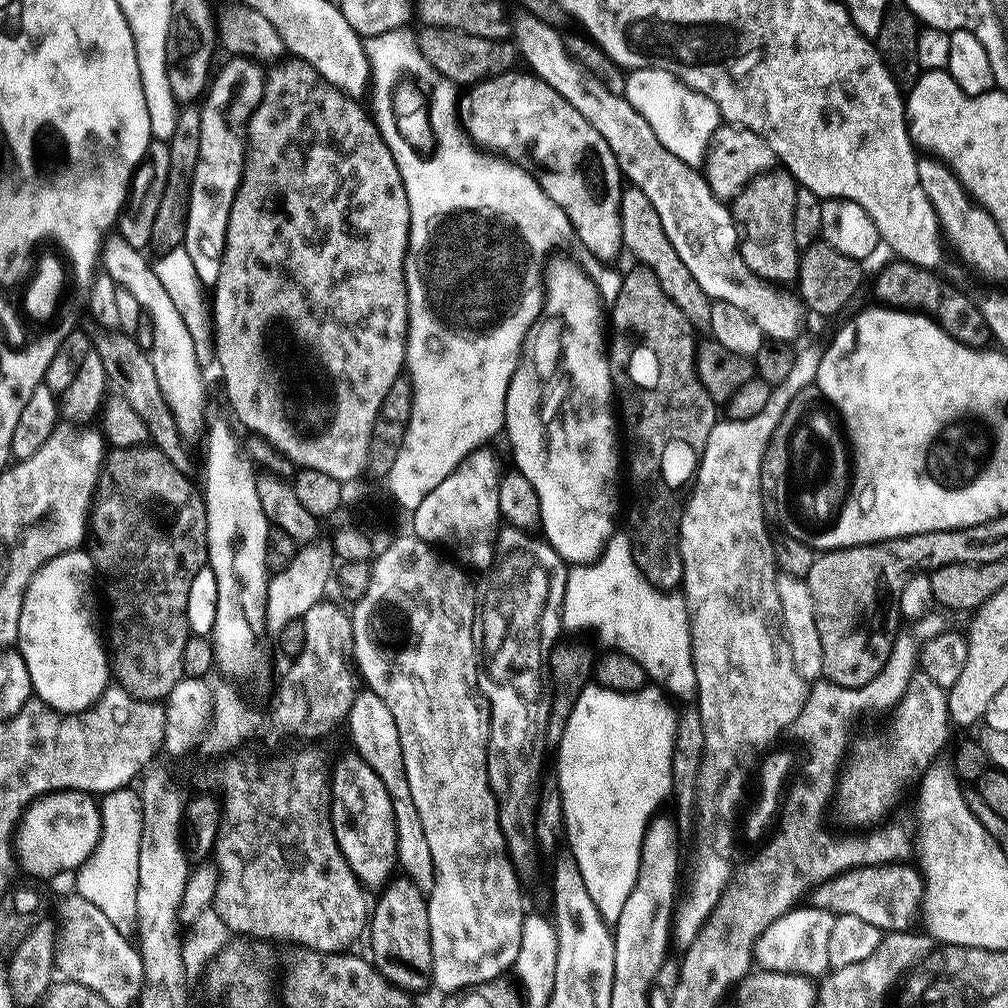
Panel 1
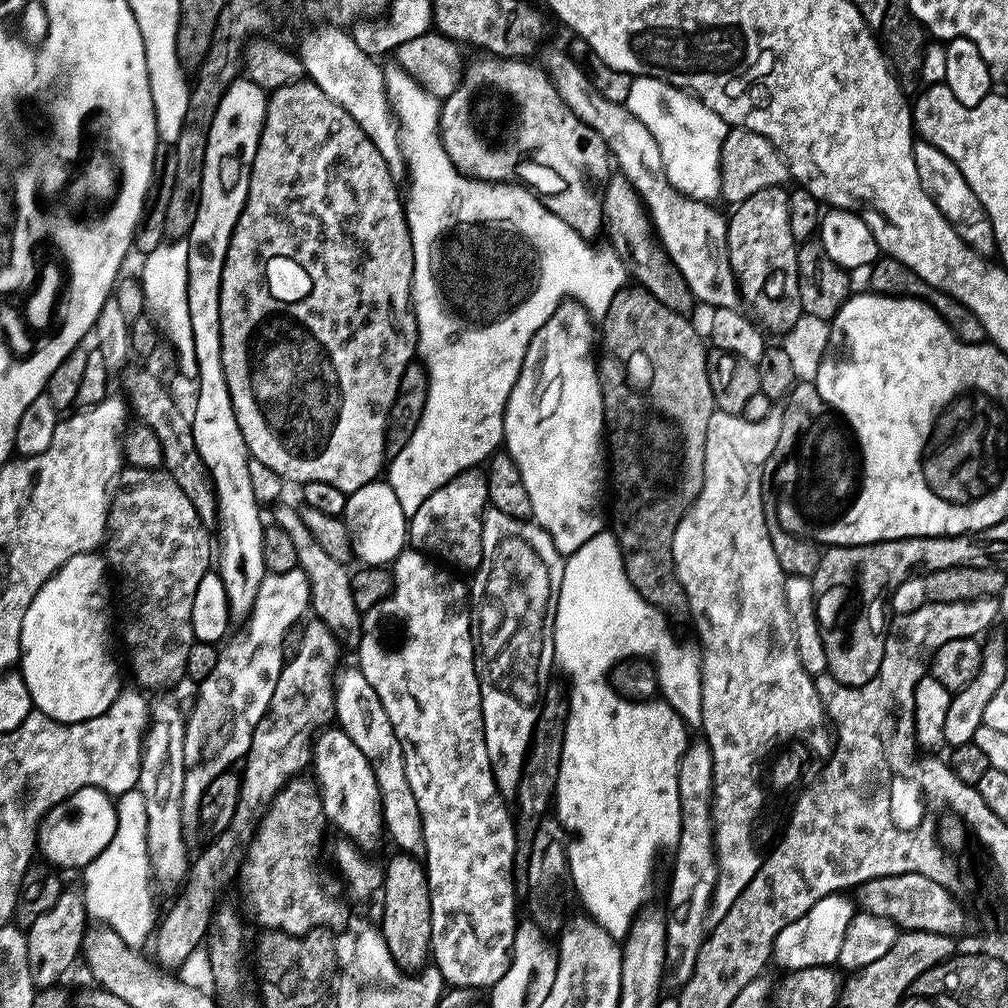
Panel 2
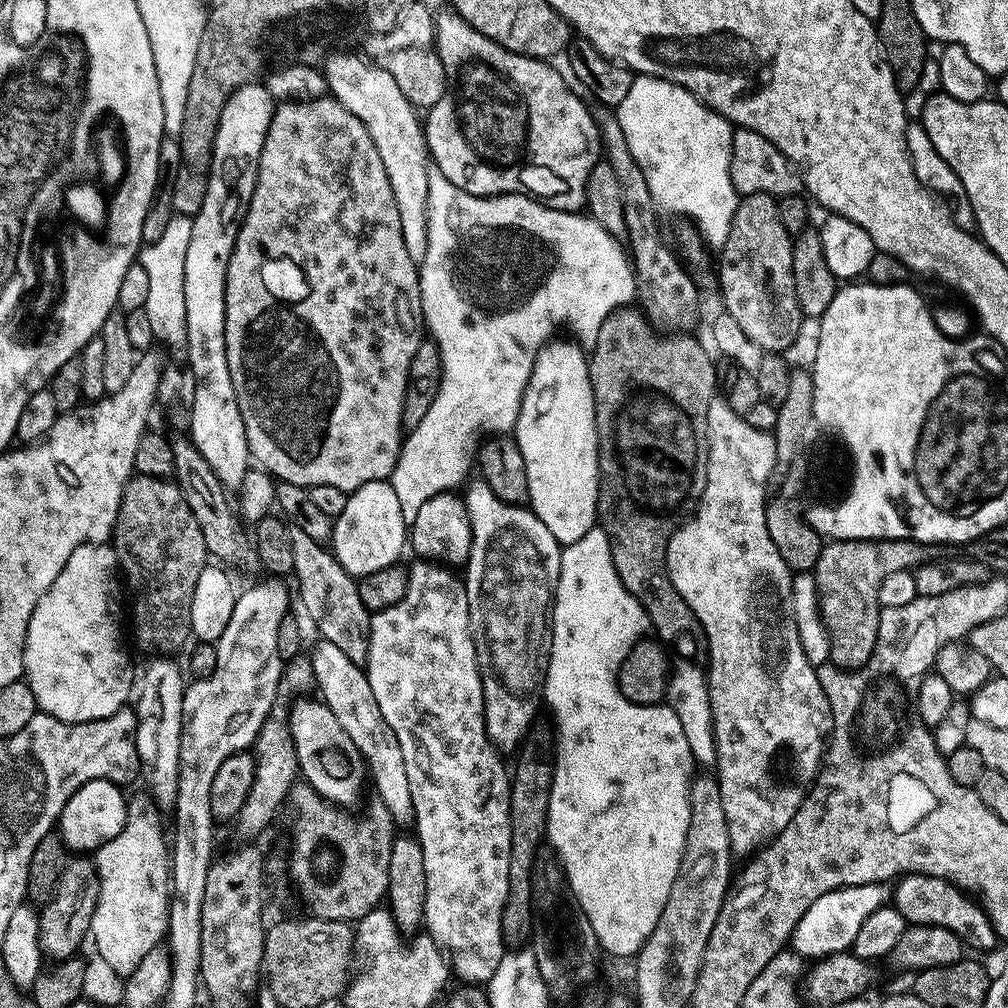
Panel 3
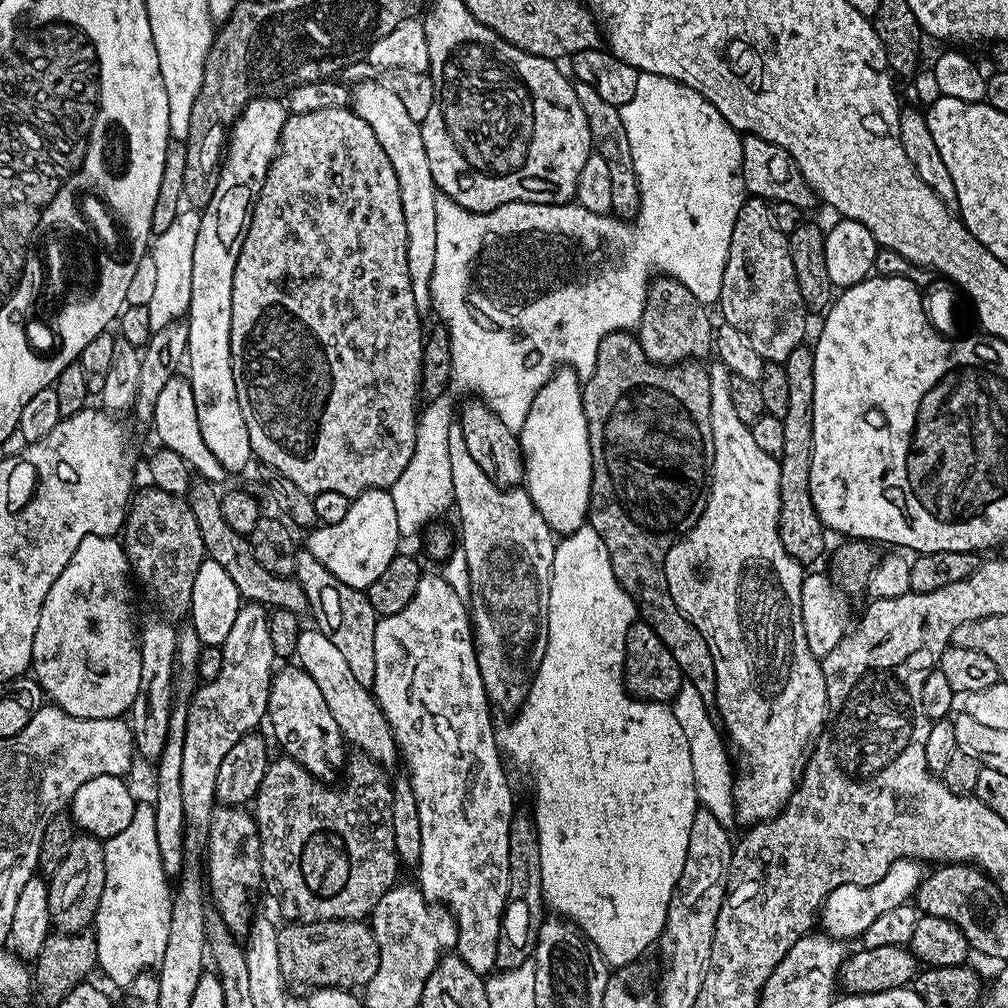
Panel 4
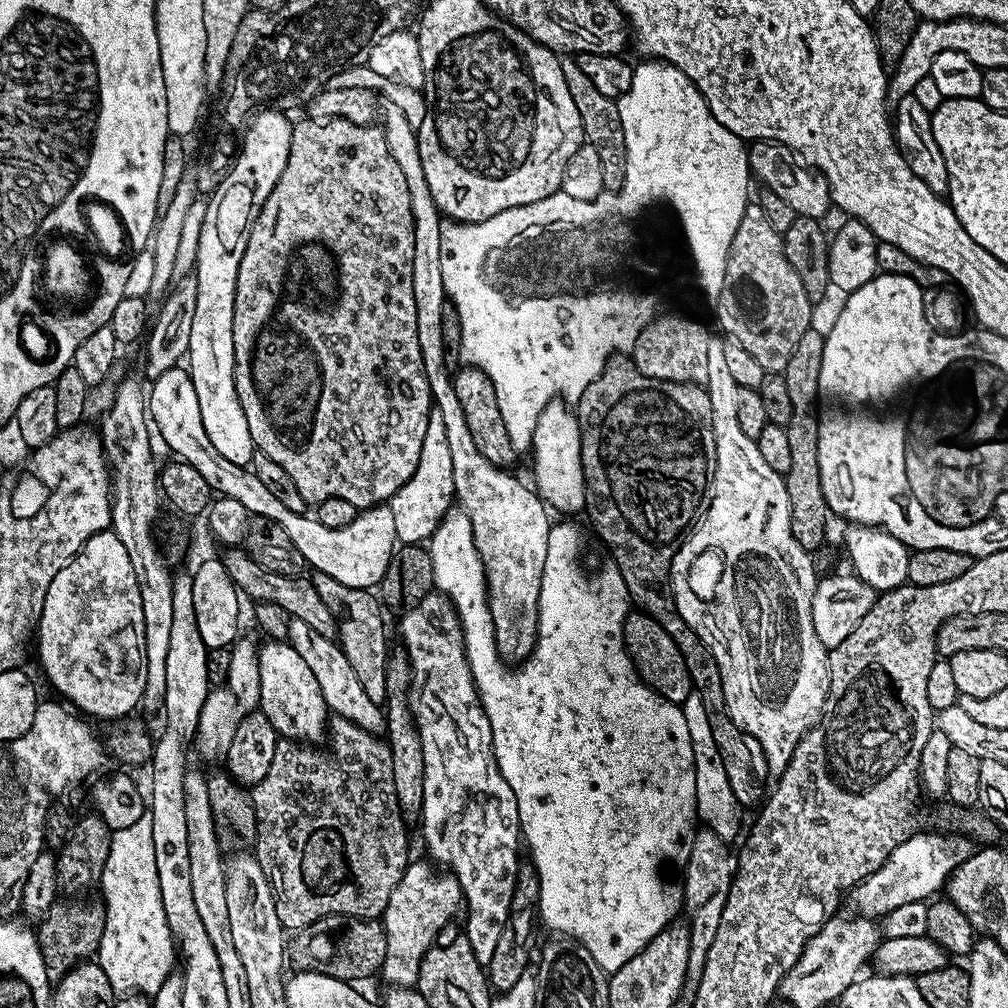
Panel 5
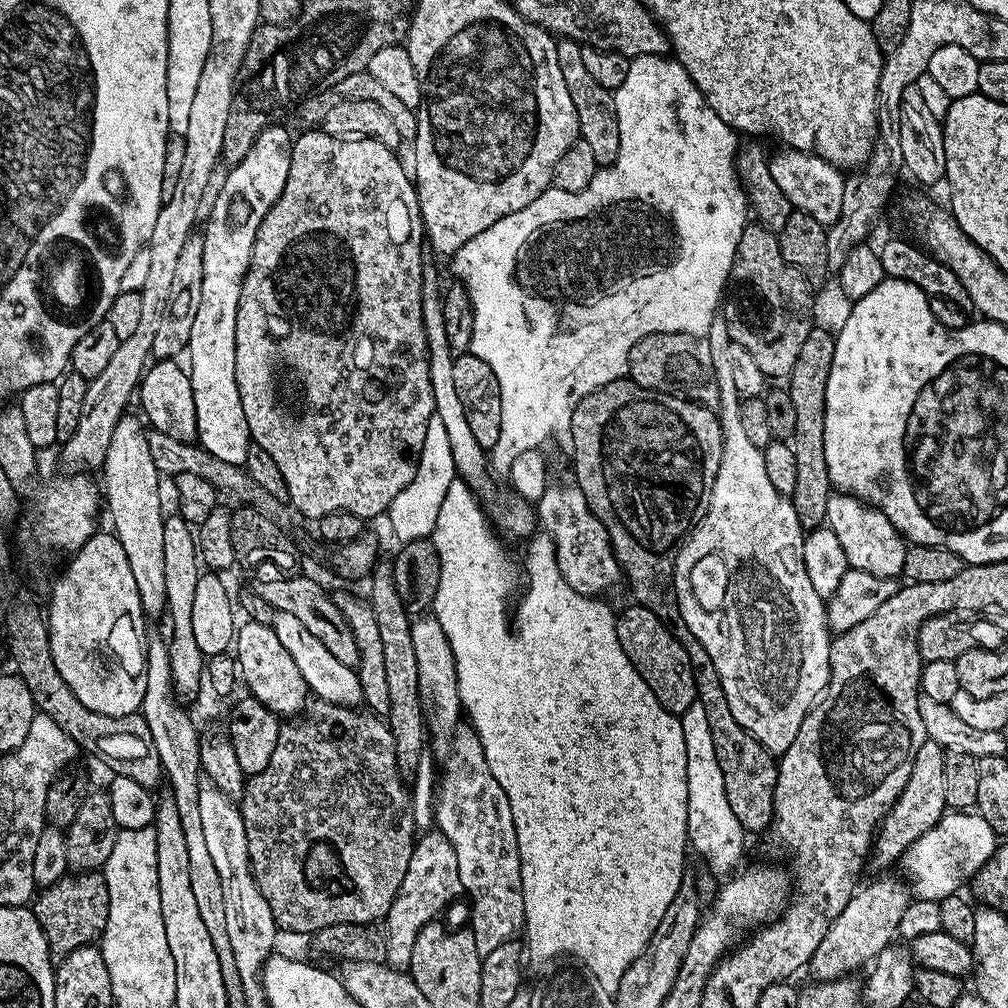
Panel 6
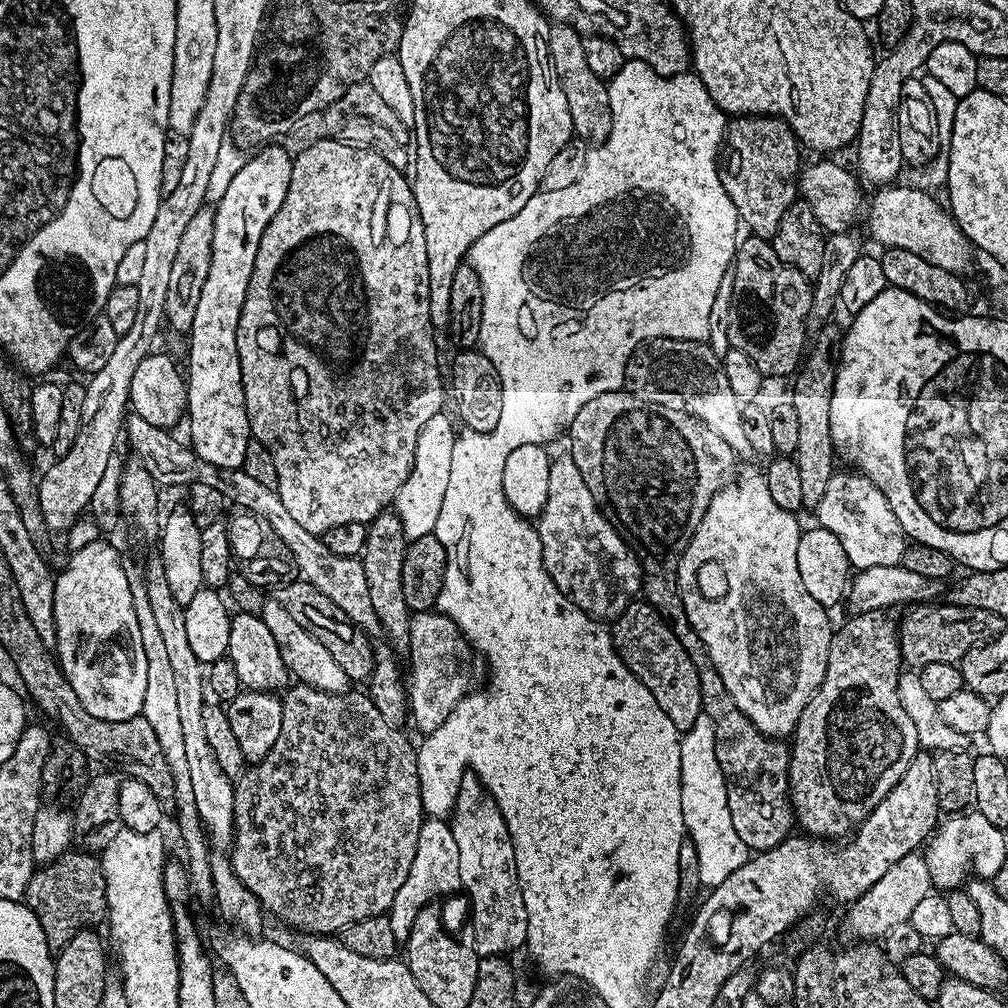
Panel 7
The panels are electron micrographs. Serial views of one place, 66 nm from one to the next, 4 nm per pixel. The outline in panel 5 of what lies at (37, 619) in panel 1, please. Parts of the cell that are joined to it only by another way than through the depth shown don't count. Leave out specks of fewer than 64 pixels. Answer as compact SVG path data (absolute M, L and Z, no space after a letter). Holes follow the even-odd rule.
M113 530L91 536L80 548L80 553L54 574L54 582L50 582L50 590L46 590L38 617L34 648L35 644L40 651L40 668L45 678L65 696L63 699L73 709L81 708L85 717L101 716L112 722L135 713L132 711L141 707L146 684L142 597L127 550Z

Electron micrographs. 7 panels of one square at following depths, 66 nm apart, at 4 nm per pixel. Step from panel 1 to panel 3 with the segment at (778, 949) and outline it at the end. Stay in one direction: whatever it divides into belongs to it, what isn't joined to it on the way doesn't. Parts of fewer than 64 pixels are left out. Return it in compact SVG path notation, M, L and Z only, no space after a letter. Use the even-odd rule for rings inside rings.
M887 883L859 884L822 894L822 898L814 901L810 910L802 914L798 926L792 931L791 951L801 958L827 958L839 952L849 951L854 938L858 938L862 922L866 922L866 918L870 918L879 908L885 907L889 900L890 888Z

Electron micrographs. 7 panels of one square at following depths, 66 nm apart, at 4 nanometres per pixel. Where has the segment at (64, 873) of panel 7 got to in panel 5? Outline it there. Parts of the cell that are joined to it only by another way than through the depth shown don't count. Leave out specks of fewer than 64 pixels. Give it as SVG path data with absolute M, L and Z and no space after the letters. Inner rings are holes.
M57 899L35 929L42 962L48 979L52 982L61 980L71 968L91 961L99 953L102 930L106 926L103 899L84 900L81 904L75 904L72 900L75 899Z

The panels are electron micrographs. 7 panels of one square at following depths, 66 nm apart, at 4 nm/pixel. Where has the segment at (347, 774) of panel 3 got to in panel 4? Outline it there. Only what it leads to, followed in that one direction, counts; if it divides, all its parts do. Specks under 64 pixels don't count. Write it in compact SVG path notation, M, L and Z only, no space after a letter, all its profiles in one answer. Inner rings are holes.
M280 668L273 675L266 724L272 727L271 739L280 743L279 751L291 760L297 760L319 780L335 781L336 771L345 767L350 755L349 749L344 749L345 738L338 722L334 722L334 714L330 714L330 706L326 706L326 698L322 698L322 690L318 690L318 682L314 682L303 668Z

